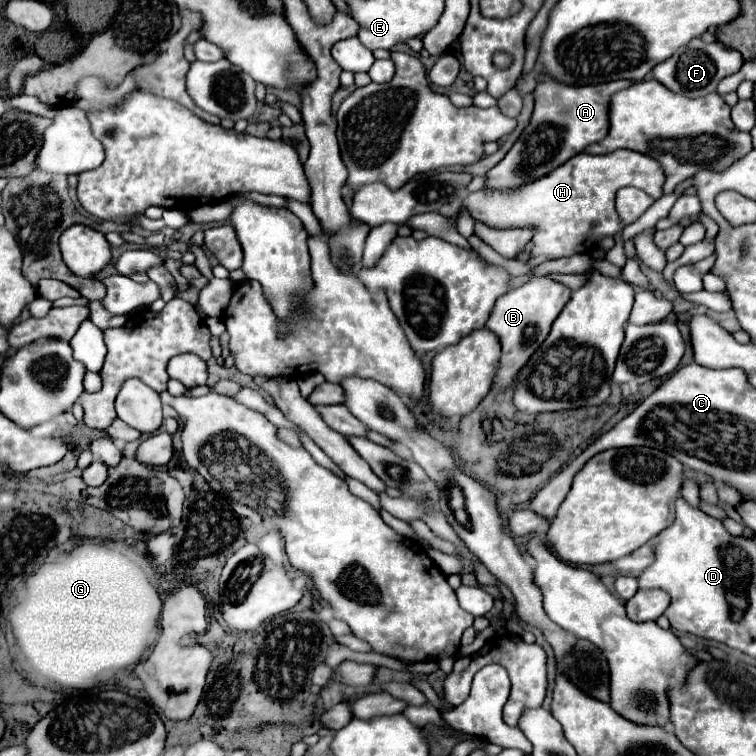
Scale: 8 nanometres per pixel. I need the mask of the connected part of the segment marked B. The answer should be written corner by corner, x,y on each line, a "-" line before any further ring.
547,276
531,278
527,284
515,290
509,290
507,294
497,298
491,310
491,316
485,324
485,328
497,334
501,342
501,358
499,358
499,366
493,380
495,390
505,390
517,382
517,372
529,362
533,352
547,338
553,320
559,316
559,312
569,302
569,298
571,298
571,290
563,284
549,280

